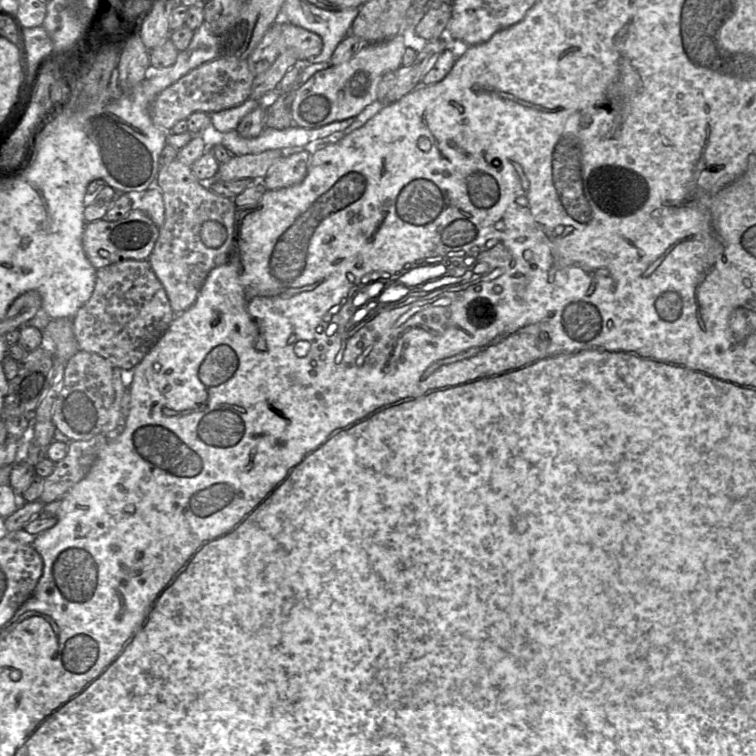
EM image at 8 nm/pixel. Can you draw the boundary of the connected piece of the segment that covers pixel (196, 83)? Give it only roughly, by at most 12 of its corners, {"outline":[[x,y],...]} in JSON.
{"outline":[[218,57],[151,104],[170,131],[194,112],[239,106],[254,79],[247,59]]}

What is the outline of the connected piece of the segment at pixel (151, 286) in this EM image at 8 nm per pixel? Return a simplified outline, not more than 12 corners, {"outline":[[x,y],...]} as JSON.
{"outline":[[148,259],[97,269],[79,351],[132,371],[176,315]]}

